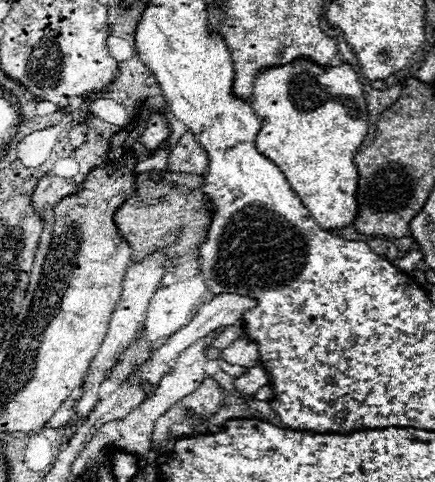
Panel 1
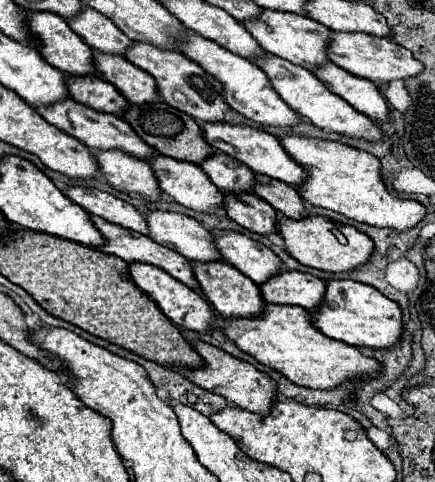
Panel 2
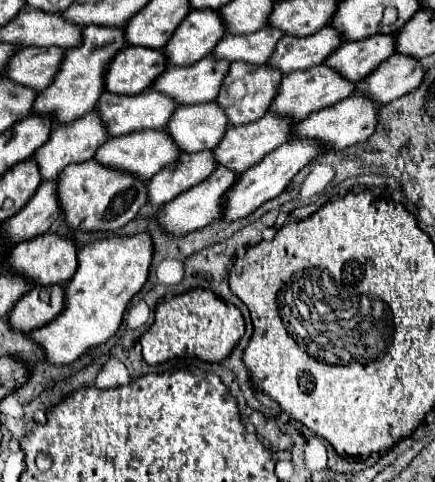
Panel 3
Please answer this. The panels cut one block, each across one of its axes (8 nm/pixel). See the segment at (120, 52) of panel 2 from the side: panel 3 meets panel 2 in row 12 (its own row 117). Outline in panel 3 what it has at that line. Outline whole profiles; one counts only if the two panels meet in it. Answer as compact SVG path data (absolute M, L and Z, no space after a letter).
M96 110L76 118L74 122L70 124L62 124L62 126L54 126L54 130L50 132L50 140L40 146L40 150L36 150L34 158L40 166L40 174L44 180L52 180L56 178L68 164L78 164L78 162L84 162L88 158L94 158L96 150L110 138L104 122L100 120L100 114Z

